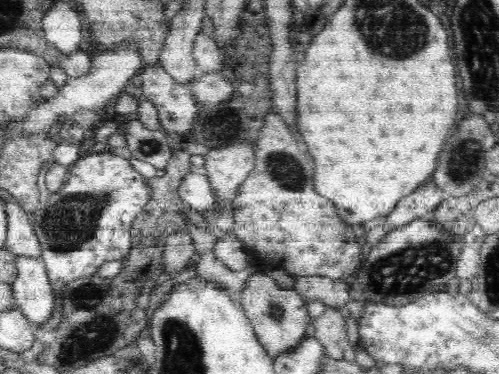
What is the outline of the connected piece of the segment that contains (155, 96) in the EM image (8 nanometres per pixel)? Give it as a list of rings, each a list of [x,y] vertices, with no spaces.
[[[160,63],[143,67],[143,93],[137,99],[149,100],[154,104],[160,130],[188,136],[201,106],[193,97],[188,83],[176,82]]]

